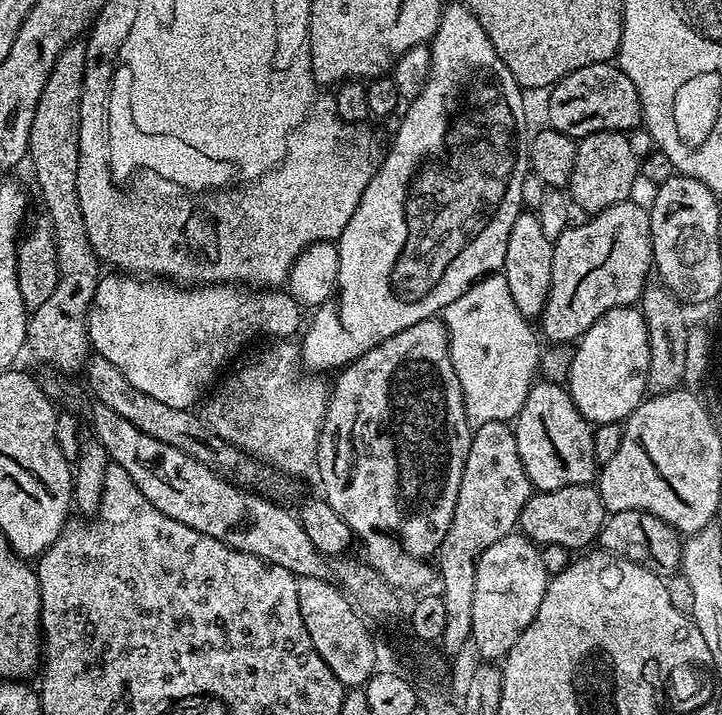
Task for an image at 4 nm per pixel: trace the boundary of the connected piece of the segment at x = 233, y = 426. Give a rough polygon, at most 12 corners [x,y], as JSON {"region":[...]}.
{"region":[[276,338],[198,415],[292,478],[313,471],[330,384]]}

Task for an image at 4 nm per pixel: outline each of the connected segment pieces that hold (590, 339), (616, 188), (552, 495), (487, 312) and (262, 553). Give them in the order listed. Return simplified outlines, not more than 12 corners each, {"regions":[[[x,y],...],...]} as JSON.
{"regions":[[[636,306],[575,345],[566,387],[589,424],[645,399],[650,342]],[[627,133],[577,141],[568,192],[586,212],[629,199],[639,157]],[[599,487],[533,491],[518,528],[537,546],[587,549],[606,513]],[[506,278],[444,308],[468,423],[515,421],[542,344]],[[93,403],[150,506],[295,577],[329,561],[295,511]]]}

